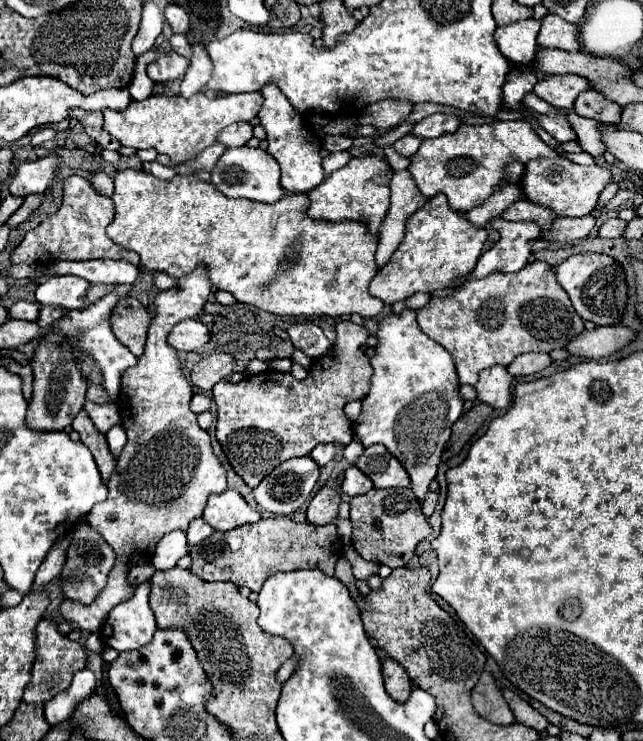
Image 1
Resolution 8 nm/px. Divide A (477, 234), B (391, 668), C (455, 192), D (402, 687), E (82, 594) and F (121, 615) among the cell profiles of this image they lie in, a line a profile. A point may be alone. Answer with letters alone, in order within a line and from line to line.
A
B D
C
E
F

